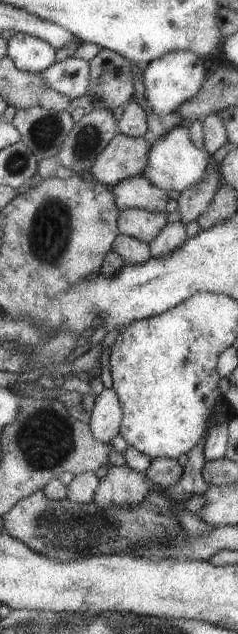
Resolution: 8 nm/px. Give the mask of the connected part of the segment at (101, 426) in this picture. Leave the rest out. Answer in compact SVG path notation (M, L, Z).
M105 388L95 398L89 425L93 435L100 441L109 443L119 433L122 422L122 407L118 394L111 388Z

